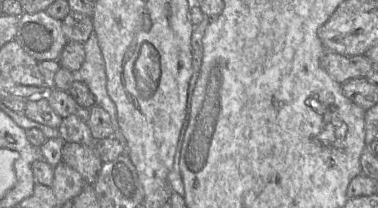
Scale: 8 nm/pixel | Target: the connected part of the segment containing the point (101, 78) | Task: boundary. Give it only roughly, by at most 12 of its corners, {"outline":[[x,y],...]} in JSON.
{"outline":[[96,34],[84,43],[75,72],[112,120],[113,136],[127,153],[116,108],[107,92],[105,64]]}

